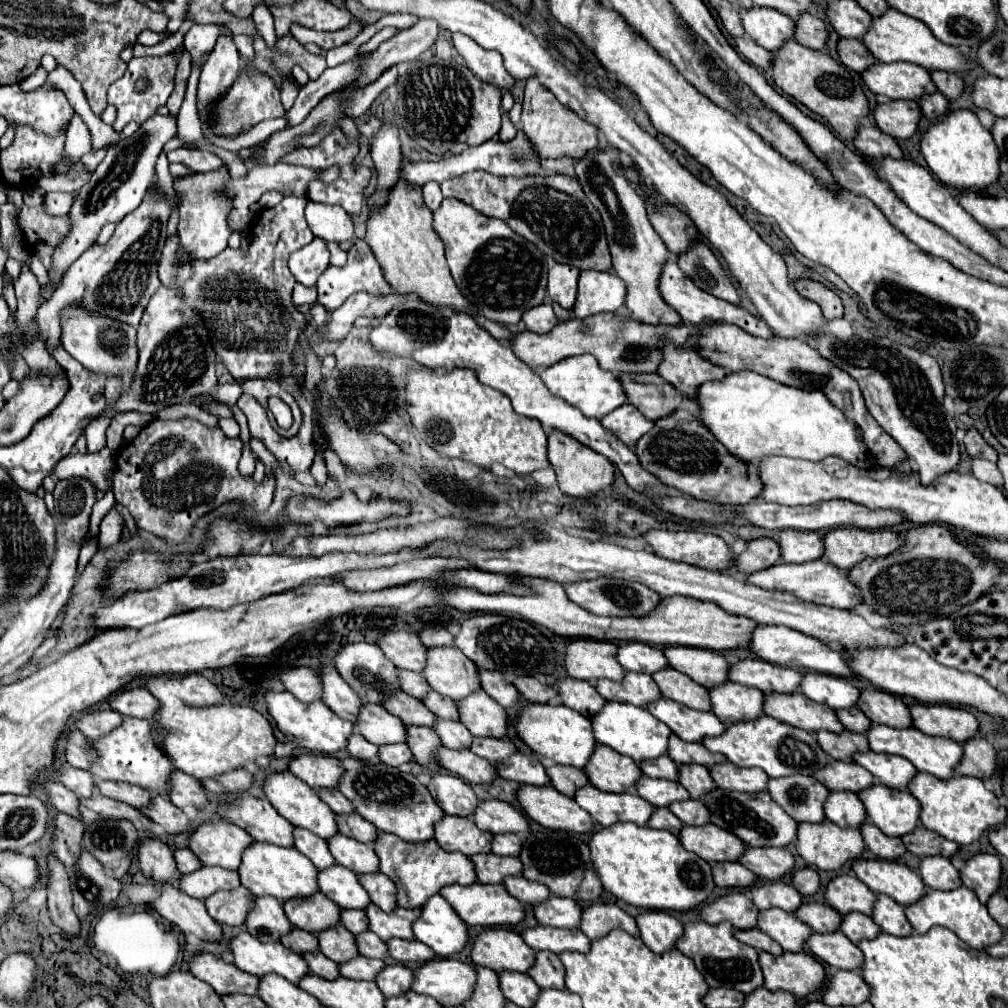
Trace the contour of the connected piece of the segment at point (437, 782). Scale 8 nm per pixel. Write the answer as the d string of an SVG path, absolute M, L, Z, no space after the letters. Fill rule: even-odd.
M439 772L439 774L431 776L431 782L427 784L427 788L445 814L471 816L477 808L475 792L461 778Z

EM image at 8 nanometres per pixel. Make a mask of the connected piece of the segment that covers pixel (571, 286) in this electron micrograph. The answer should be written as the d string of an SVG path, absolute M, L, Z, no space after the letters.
M555 264L549 270L549 286L547 292L553 302L557 302L561 308L571 310L577 298L577 280L579 280L579 268L573 268L569 264Z

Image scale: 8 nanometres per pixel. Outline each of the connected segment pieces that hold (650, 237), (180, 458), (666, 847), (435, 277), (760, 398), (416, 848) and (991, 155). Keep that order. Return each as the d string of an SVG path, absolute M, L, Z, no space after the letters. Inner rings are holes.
M607 146L605 150L587 154L585 158L573 164L579 176L579 184L583 186L583 192L587 194L587 198L603 218L613 268L627 286L625 306L631 312L631 316L645 324L681 324L679 314L663 302L657 290L661 266L669 258L669 250L665 248L665 244L649 224L645 200L637 196L637 190L633 190L633 186L621 174L617 174L615 168L619 164L619 150Z
M195 418L153 420L139 432L139 436L133 442L121 448L123 454L119 454L113 478L113 492L117 496L117 502L129 508L133 520L141 530L147 530L177 544L189 536L189 530L193 528L199 516L211 512L223 502L245 500L257 506L259 510L265 510L269 508L273 498L275 478L265 476L261 484L255 484L253 476L241 476L237 470L241 446L243 444L239 438L227 438L221 428L209 428Z
M617 822L589 836L593 868L603 888L631 906L645 910L691 910L713 896L715 882L709 862L687 852L677 836L631 822Z
M399 180L397 186L389 192L389 202L379 212L373 212L373 216L369 216L365 242L371 246L385 278L397 294L415 294L427 304L457 308L459 312L469 312L473 316L473 306L465 300L465 296L461 296L449 272L443 242L433 230L433 214L423 204L419 188L413 188Z
M735 372L719 382L705 382L699 388L699 416L703 424L725 444L725 448L745 460L761 462L765 456L789 456L819 462L827 456L843 458L857 468L871 468L873 454L863 444L855 422L849 422L819 390L799 390L777 384L757 372Z
M379 832L377 840L373 842L373 850L379 858L379 872L393 880L397 886L397 904L401 908L421 908L429 896L437 894L443 886L449 884L473 884L477 876L473 872L473 864L461 852L445 852L435 840L425 844L409 844L399 836Z
M949 110L943 118L935 120L921 136L921 154L937 178L957 190L985 188L999 178L999 152L995 140L971 110Z

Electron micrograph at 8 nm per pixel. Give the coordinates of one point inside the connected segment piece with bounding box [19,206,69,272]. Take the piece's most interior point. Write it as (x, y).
(43, 232)

